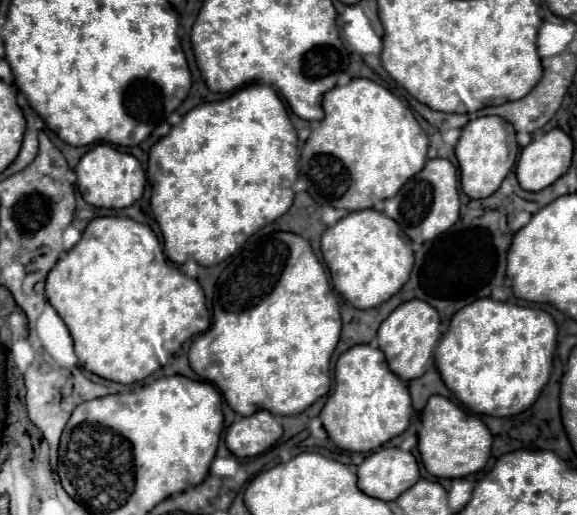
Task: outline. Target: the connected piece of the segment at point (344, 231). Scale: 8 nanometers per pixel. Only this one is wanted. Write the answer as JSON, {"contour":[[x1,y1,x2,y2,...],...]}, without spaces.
{"contour":[[373,208,349,212,335,226,327,228,321,236,321,252,333,288,361,310,387,302,409,280,413,268,409,236,395,220]]}

